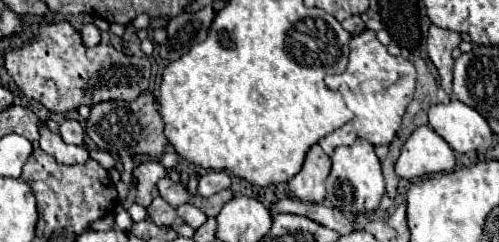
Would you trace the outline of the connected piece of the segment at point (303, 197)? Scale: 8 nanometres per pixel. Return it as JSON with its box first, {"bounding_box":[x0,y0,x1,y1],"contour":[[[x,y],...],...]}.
{"bounding_box":[288,145,330,203],"contour":[[[312,145],[306,153],[300,173],[288,181],[288,189],[300,201],[320,203],[326,197],[324,183],[328,173],[330,173],[330,157],[320,149],[320,145]]]}

